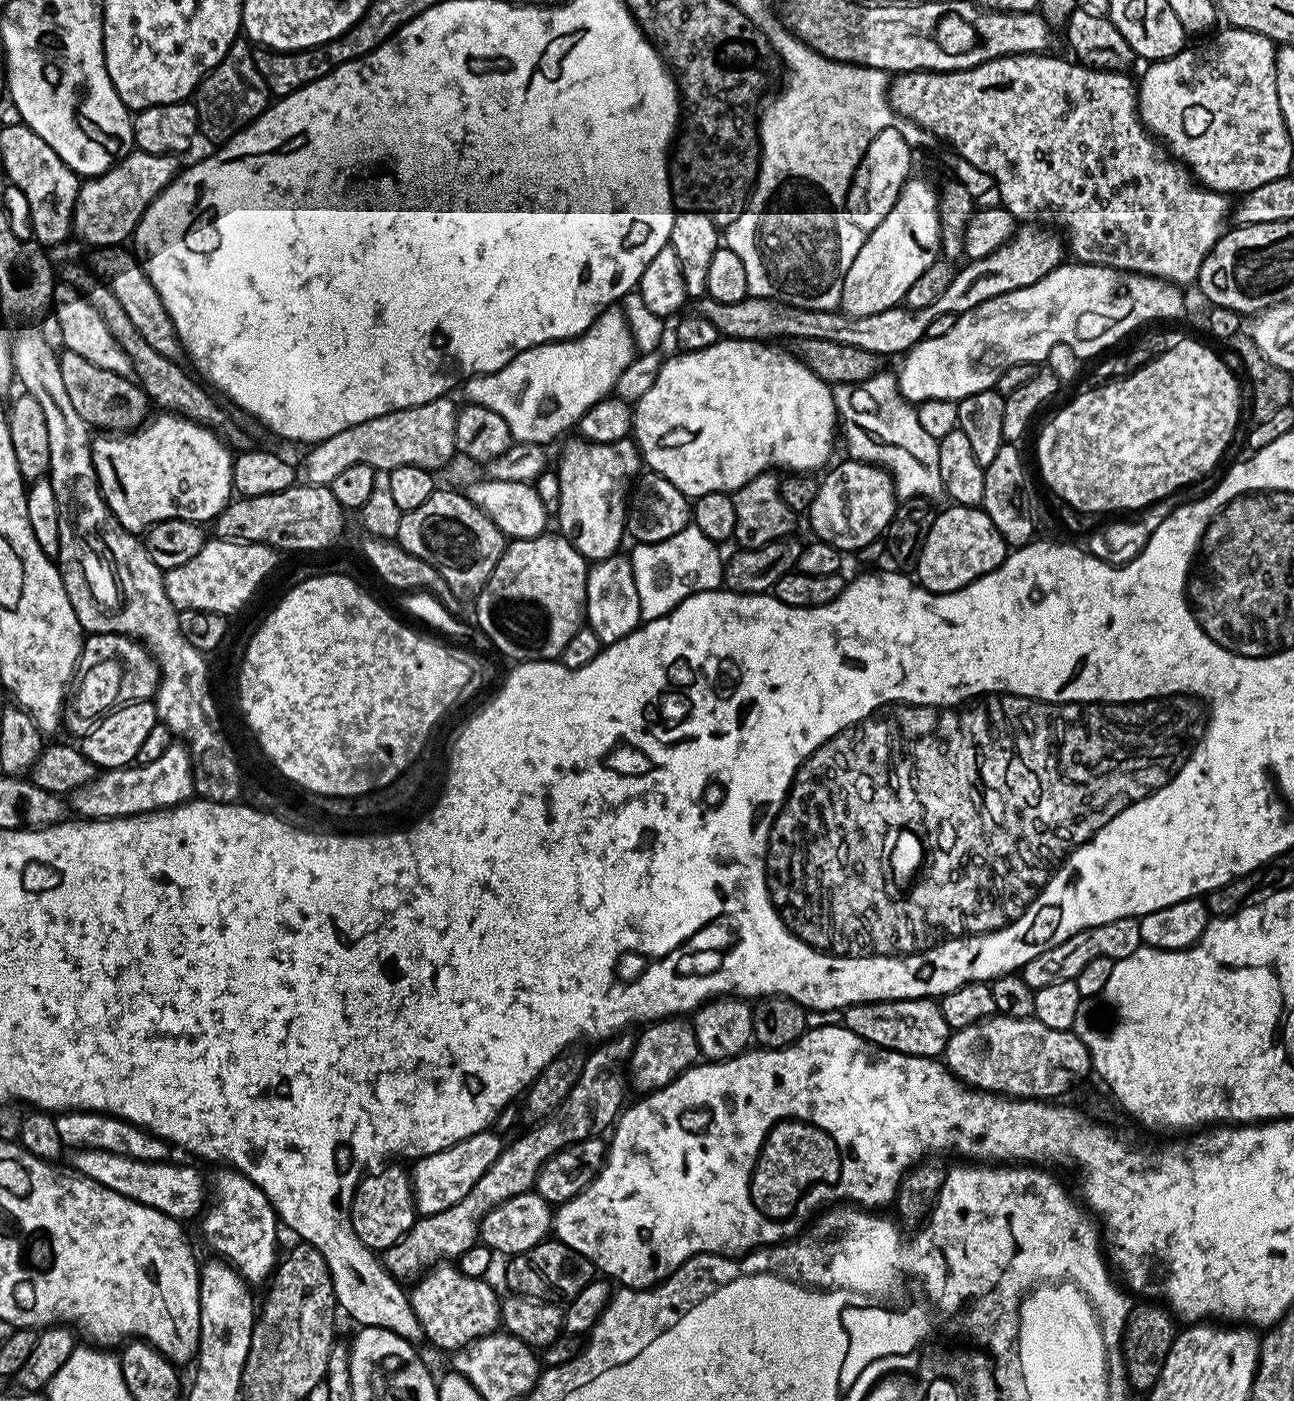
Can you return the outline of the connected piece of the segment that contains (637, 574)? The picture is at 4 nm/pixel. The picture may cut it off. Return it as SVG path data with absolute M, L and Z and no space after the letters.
M688 525L665 542L636 544L630 552L642 622L664 617L694 593L717 591L723 585L724 556L721 547L696 525Z

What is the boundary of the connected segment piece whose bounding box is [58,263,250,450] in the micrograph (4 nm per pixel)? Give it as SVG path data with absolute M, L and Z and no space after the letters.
M87 263L84 264L64 264L61 268L59 265L59 283L73 288L79 296L85 296L90 302L90 306L94 306L94 310L98 310L98 314L102 318L102 322L106 322L106 328L110 330L110 334L114 334L114 338L122 346L122 350L126 350L132 363L135 379L144 389L149 401L155 407L157 404L157 409L174 412L177 416L185 416L187 420L198 422L203 428L212 429L213 432L223 437L233 449L247 449L249 433L241 425L240 429L234 421L228 420L227 414L220 409L219 402L221 403L221 401L203 383L200 385L192 380L193 373L191 371L188 373L183 368L185 366L183 363L170 358L162 358L162 354L158 354L158 350L153 350L146 343L146 338L142 338L142 334L138 334L138 330L134 330L134 322L130 322L129 316L126 315L126 309L122 306L122 302L118 302L118 298L114 298L111 288L96 275Z

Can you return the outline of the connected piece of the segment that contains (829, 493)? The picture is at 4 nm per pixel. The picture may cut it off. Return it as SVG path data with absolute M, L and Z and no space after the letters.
M863 458L851 459L844 460L841 464L833 463L823 473L818 495L806 513L808 524L812 527L811 535L834 546L841 554L860 552L863 548L870 547L875 540L877 543L888 529L898 503L892 475L886 468L869 464Z

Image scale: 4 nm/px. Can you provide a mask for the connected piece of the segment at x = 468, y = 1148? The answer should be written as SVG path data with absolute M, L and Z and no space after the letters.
M517 1103L507 1104L499 1112L493 1124L493 1130L474 1134L438 1154L423 1156L421 1160L411 1165L412 1193L416 1199L417 1213L420 1216L442 1214L442 1210L450 1210L454 1202L462 1202L462 1198L470 1194L474 1182L478 1182L478 1178L482 1178L482 1174L486 1174L486 1170L494 1166L494 1162L506 1147L506 1140L503 1140L498 1133L504 1134L510 1131L518 1120L518 1114L520 1115L520 1108Z

